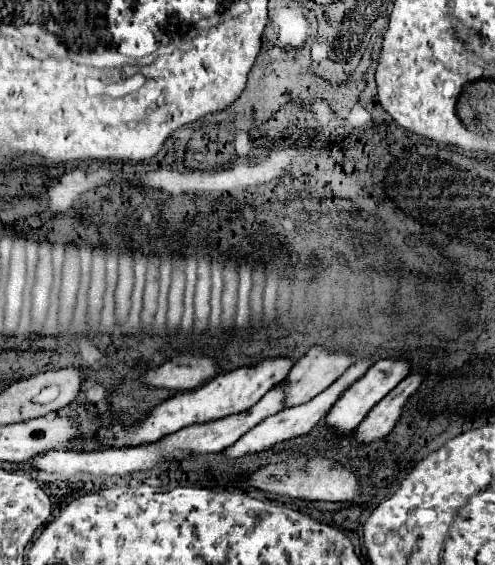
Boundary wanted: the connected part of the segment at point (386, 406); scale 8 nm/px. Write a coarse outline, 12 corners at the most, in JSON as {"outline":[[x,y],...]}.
{"outline":[[409,374],[357,426],[355,442],[385,438],[423,374]]}

